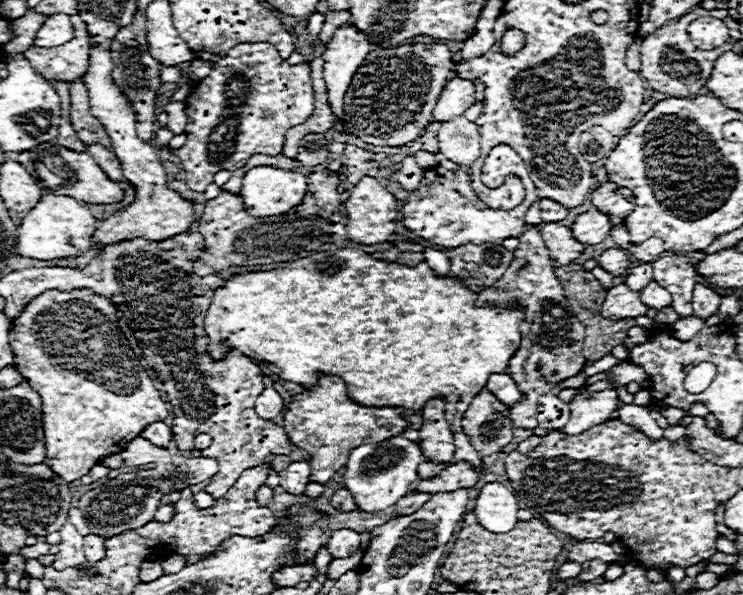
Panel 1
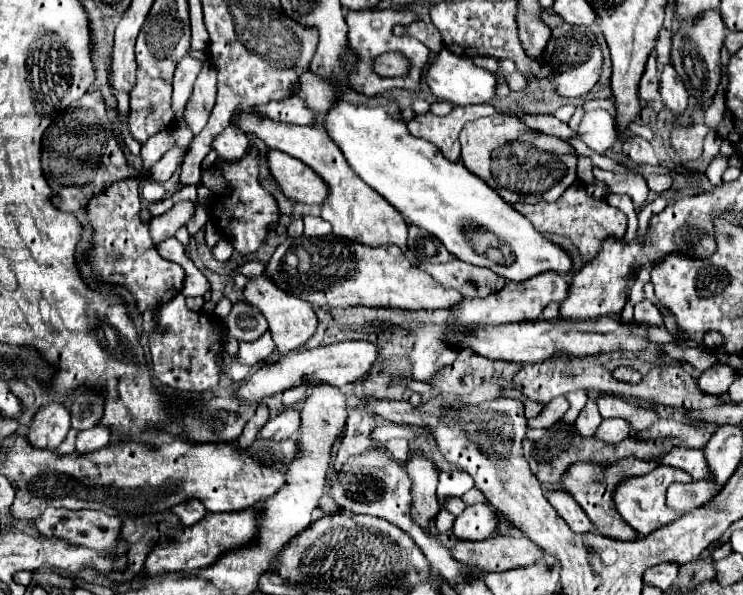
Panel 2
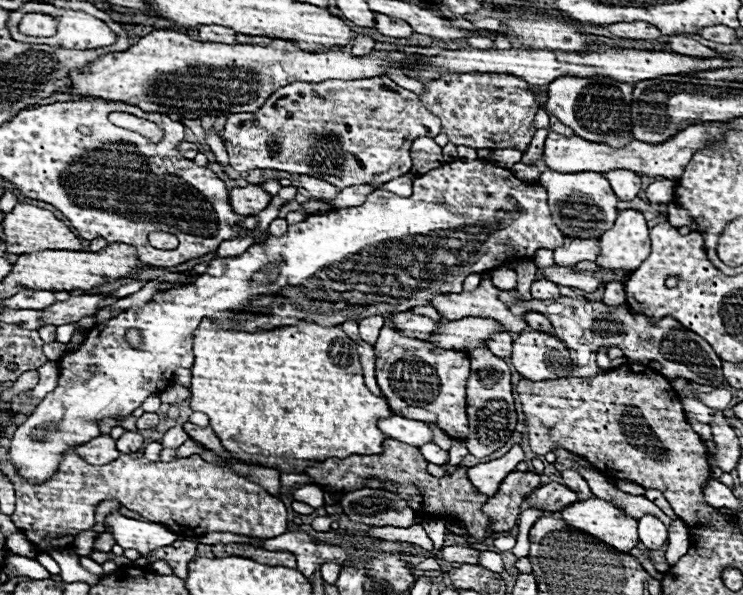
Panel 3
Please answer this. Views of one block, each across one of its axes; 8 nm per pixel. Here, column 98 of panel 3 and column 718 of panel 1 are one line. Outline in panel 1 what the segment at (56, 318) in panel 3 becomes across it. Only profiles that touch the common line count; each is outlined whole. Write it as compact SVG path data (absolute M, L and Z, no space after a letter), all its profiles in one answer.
M696 284L694 296L692 296L694 314L696 314L698 318L708 318L708 316L712 316L714 312L718 312L720 300L722 300L722 296L720 296L718 292L714 292L712 288L708 288L708 286L704 286L704 284Z

